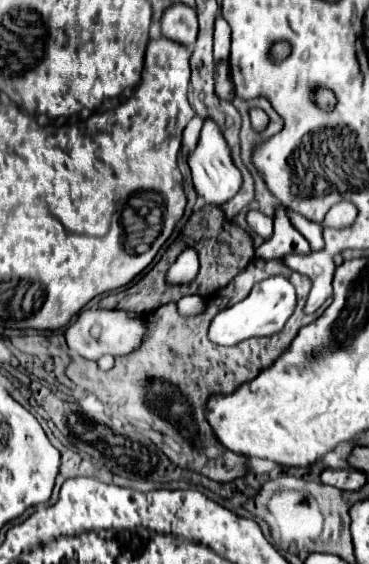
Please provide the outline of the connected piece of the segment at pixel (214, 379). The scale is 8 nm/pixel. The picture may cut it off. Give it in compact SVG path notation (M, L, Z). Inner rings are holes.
M254 258L254 260L250 260L250 266L252 266L252 270L246 268L228 286L218 290L216 296L212 296L208 300L206 312L200 316L184 318L176 312L176 304L172 304L172 302L156 308L146 318L146 330L150 330L150 334L146 336L146 342L142 342L142 346L138 350L134 350L134 354L116 358L114 366L108 372L100 370L96 362L86 360L76 354L70 356L70 362L66 366L66 376L74 384L82 386L86 392L92 392L104 404L108 414L122 416L134 426L144 428L144 424L148 424L152 430L162 432L166 444L172 448L172 452L168 452L168 454L176 466L194 470L194 472L204 474L216 482L232 482L234 478L244 476L246 466L244 466L244 456L238 456L238 454L226 450L216 440L210 424L206 422L204 406L206 406L208 396L210 394L230 394L240 384L258 376L260 370L268 368L280 356L282 348L286 348L290 344L290 340L296 336L298 328L302 328L304 324L310 324L314 320L302 312L308 290L312 286L310 278L282 266L282 262L278 262L278 260L266 262L266 260ZM274 274L282 274L288 280L292 280L296 294L298 294L294 314L288 318L286 326L278 334L272 334L266 338L248 338L246 342L240 342L238 346L230 346L230 348L212 344L206 338L212 318L220 310L242 300L252 290L252 286L256 282L270 278Z

